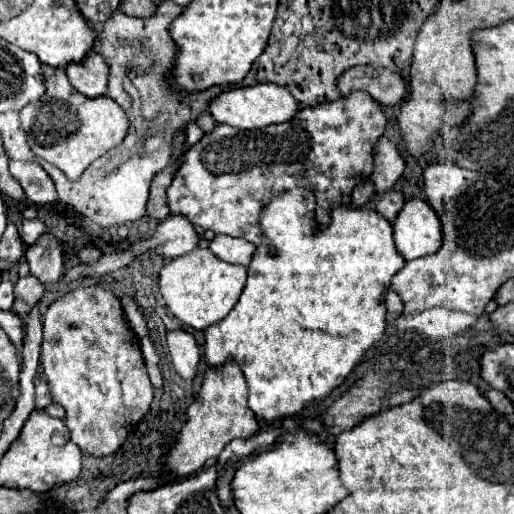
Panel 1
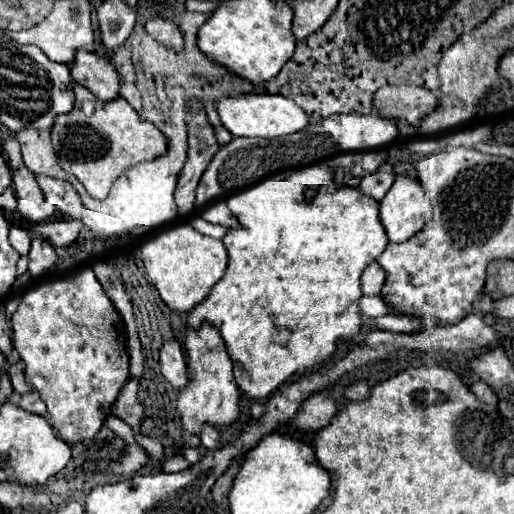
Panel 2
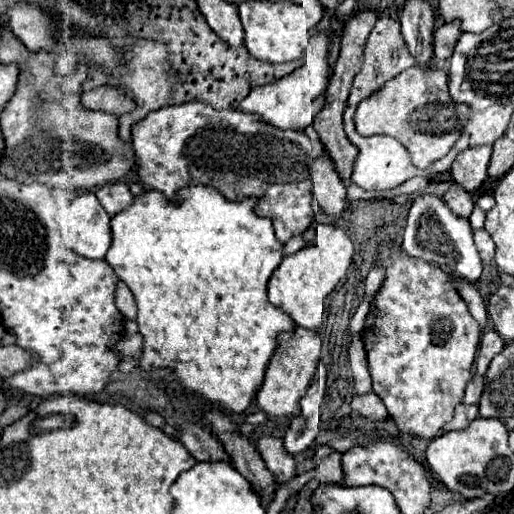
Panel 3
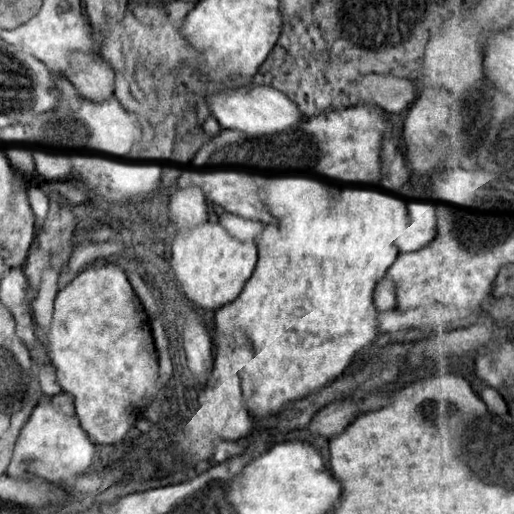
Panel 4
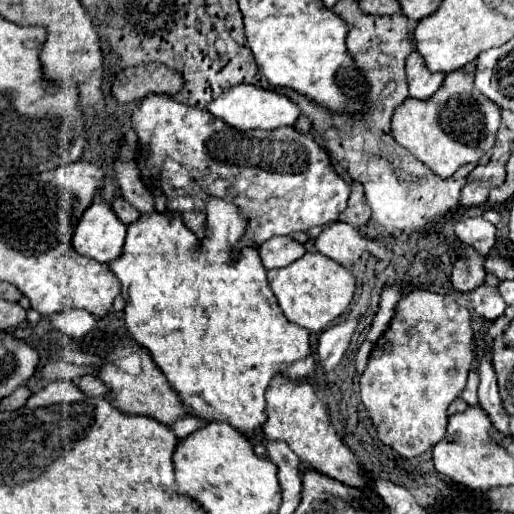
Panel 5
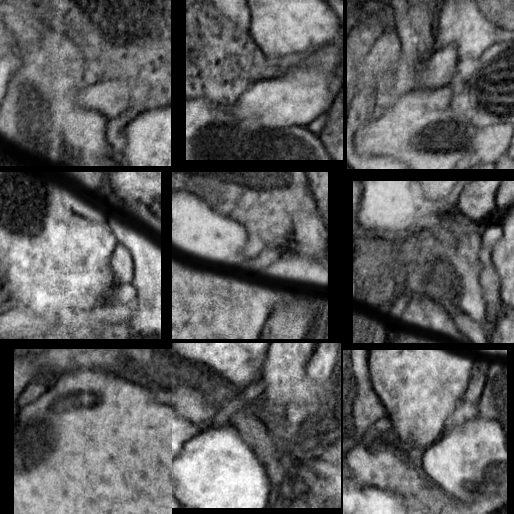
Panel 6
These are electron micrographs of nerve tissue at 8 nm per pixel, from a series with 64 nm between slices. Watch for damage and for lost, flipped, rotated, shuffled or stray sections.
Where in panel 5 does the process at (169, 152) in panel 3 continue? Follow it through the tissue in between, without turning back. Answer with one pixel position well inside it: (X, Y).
(284, 183)

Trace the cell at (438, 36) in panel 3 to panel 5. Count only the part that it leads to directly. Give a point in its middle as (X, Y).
(422, 83)

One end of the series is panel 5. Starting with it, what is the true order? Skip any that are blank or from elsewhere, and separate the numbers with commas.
5, 1, 4, 2, 6, 3

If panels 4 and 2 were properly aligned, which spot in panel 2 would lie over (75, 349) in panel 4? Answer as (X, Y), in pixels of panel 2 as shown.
(45, 347)

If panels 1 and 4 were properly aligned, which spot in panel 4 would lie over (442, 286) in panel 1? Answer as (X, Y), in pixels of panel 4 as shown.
(435, 280)

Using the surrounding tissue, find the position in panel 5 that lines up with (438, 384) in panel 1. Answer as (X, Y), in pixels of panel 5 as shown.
(75, 384)

